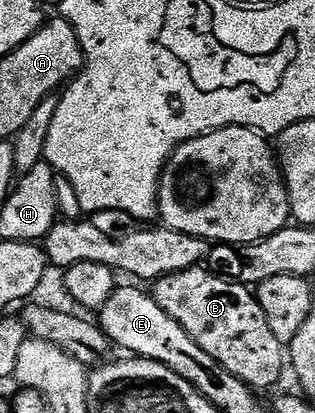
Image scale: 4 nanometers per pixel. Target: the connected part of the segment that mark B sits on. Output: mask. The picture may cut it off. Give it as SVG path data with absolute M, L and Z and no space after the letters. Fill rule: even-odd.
M193 267L165 275L154 287L154 296L162 311L169 313L206 355L214 355L226 371L256 391L279 383L284 367L286 371L286 349L274 331L270 331L260 300L249 286L237 285L207 267Z

